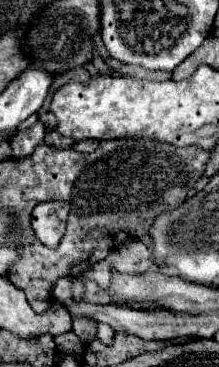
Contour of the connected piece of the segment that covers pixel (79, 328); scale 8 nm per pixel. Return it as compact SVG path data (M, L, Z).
M73 319L73 333L83 341L89 343L97 335L97 323L91 319Z

